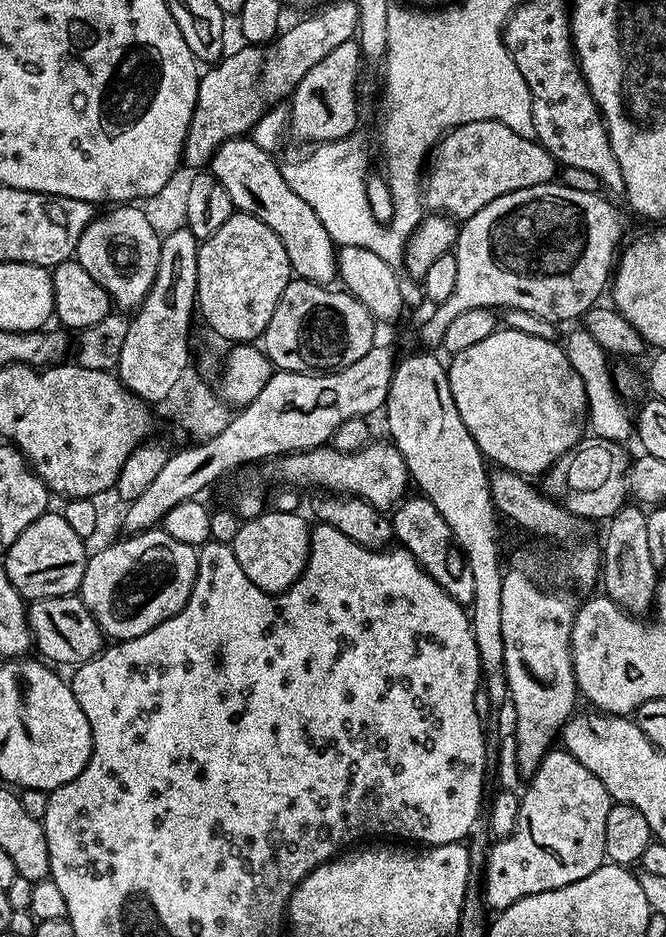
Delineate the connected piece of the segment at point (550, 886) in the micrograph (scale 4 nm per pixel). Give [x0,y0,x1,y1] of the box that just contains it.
[482,750,613,910]

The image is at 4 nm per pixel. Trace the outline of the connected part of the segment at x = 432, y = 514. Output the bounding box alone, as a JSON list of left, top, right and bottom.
[391,494,474,608]

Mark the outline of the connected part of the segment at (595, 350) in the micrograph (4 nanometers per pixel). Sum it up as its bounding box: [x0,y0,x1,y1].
[564,327,634,443]

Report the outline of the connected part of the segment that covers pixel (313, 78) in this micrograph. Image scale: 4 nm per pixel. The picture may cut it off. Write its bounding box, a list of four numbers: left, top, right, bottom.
[290,39,362,146]

